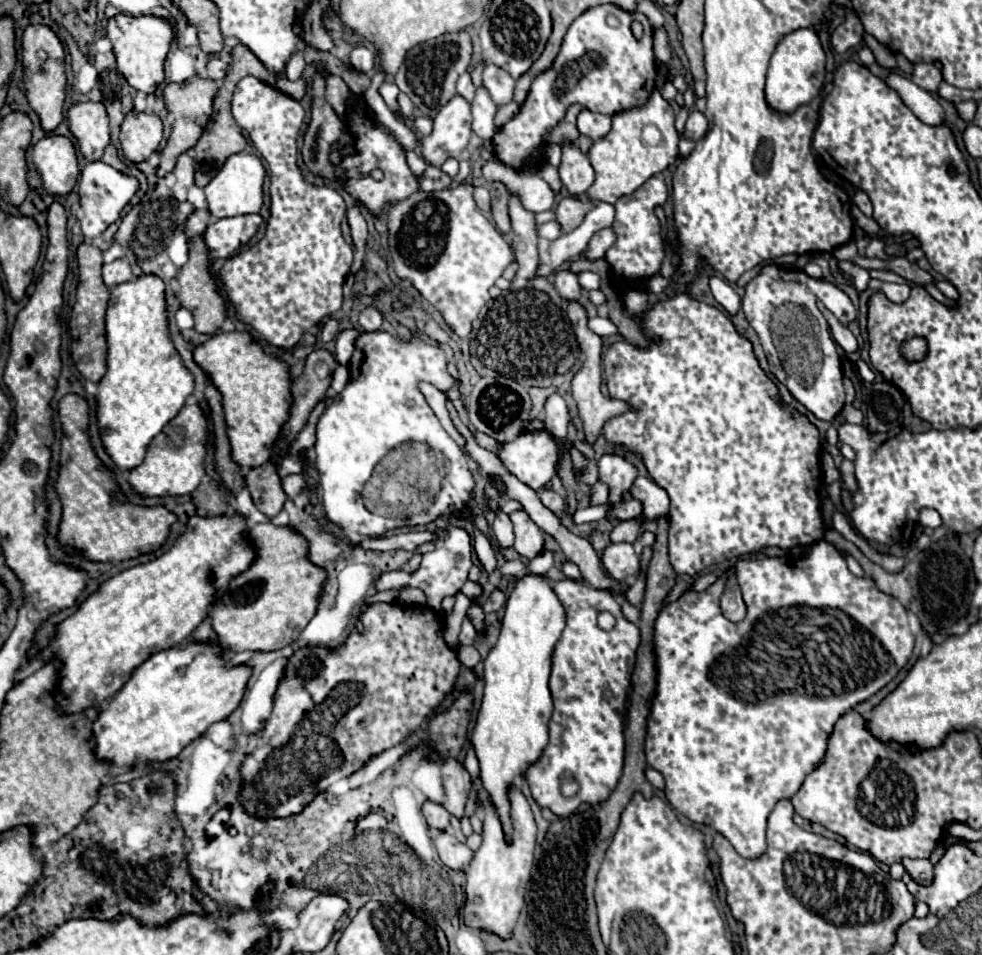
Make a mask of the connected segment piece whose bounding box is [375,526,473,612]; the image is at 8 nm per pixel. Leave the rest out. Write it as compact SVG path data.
M453 526L447 532L447 538L435 544L433 552L427 552L419 570L409 574L403 570L393 570L393 572L385 572L377 578L375 588L377 590L391 590L391 588L403 588L403 586L415 586L421 588L427 596L427 606L433 608L435 612L441 612L441 602L445 596L453 596L457 590L461 590L461 586L467 582L467 574L471 570L471 556L473 556L473 544L471 544L471 534L461 528L461 526Z

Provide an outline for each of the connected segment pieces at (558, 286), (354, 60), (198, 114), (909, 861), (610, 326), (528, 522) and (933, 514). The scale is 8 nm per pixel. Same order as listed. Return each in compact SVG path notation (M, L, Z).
M569 270L555 272L555 284L553 286L565 302L577 302L581 298L581 286L577 282L577 274L573 274Z
M359 46L359 48L353 48L351 50L351 60L349 60L349 66L353 70L359 70L359 72L365 72L369 74L375 66L375 54L373 50L365 48L365 46Z
M191 76L189 80L185 80L183 84L167 84L163 90L163 100L165 100L165 108L175 116L173 122L173 130L171 136L165 144L165 148L161 150L161 164L157 168L157 176L163 178L165 174L169 174L175 166L175 160L179 154L191 150L195 146L195 142L199 140L205 124L209 122L209 116L213 112L213 98L217 94L217 86L213 80L205 80L199 76Z
M905 858L903 860L903 866L905 870L913 876L915 882L921 882L921 884L929 884L931 882L931 876L933 876L933 864L925 858Z
M590 317L588 319L589 328L599 336L610 336L618 333L617 327L609 318Z
M517 510L509 514L515 530L515 544L513 548L525 556L525 558L535 558L537 554L543 552L543 532L539 526L527 516L525 510Z
M931 508L921 510L919 522L921 522L923 526L927 526L927 528L933 528L933 530L939 528L939 526L943 526L943 520L941 520L941 516L937 514L937 510L931 510Z

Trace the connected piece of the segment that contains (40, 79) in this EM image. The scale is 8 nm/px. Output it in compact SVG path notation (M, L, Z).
M27 26L21 38L21 62L25 72L25 96L29 104L41 104L41 128L53 132L63 120L63 102L65 102L65 54L59 38L47 26Z

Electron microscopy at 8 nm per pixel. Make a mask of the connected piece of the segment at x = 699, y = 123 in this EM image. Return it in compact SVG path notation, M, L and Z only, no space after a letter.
M691 110L689 118L687 118L687 124L685 124L685 132L683 136L689 138L689 140L701 140L707 132L707 118L703 112L697 112L697 110Z

